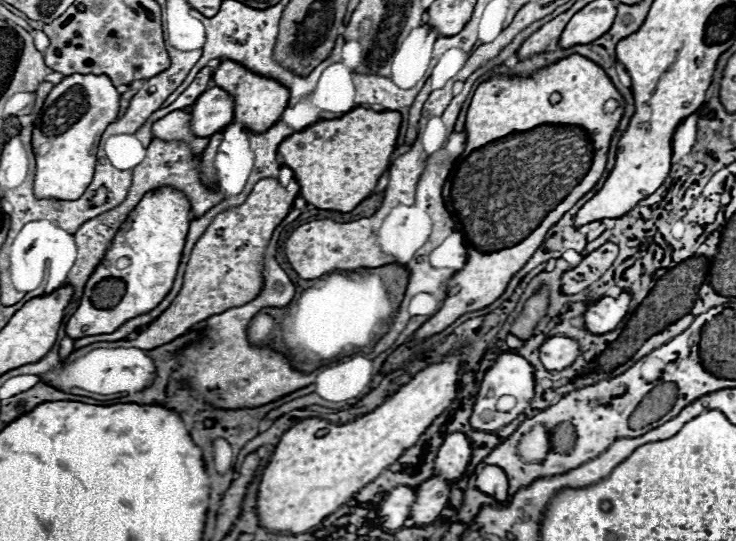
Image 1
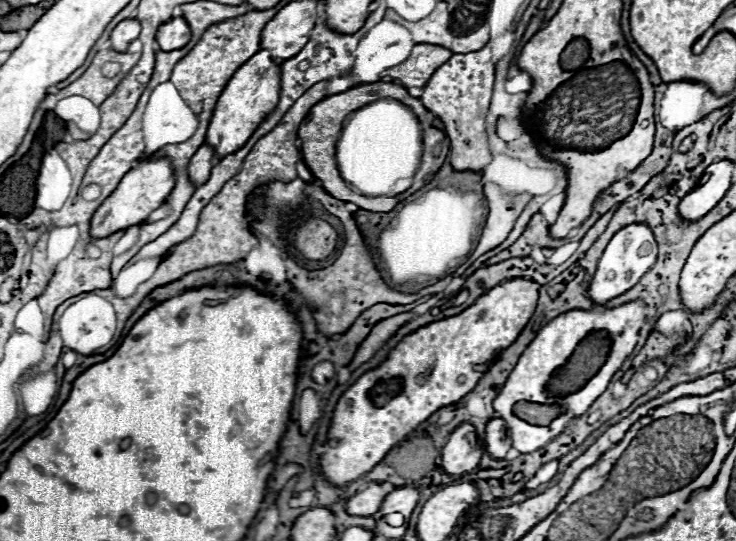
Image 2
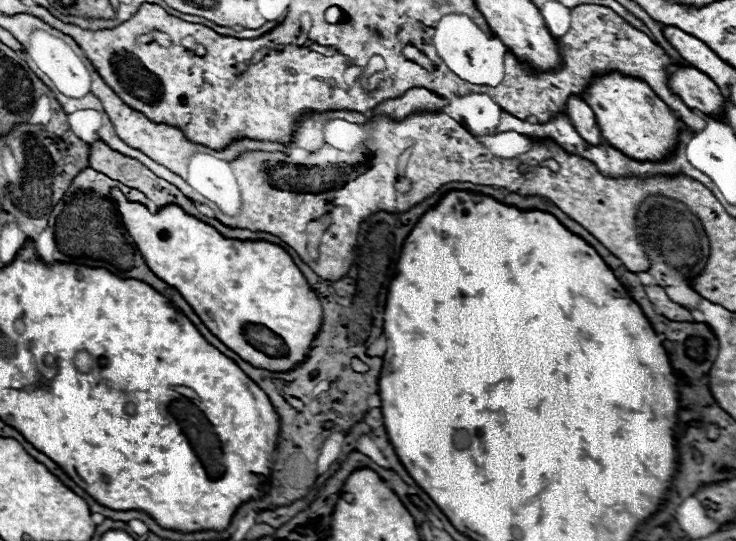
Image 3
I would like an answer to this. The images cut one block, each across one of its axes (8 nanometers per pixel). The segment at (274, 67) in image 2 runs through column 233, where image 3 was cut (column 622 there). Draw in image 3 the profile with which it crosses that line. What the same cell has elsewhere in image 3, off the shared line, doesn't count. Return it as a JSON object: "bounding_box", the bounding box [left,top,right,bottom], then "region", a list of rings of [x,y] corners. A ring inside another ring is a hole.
{"bounding_box":[584,72,680,162],"region":[[[616,72],[606,74],[590,84],[584,100],[596,116],[602,138],[622,154],[628,154],[628,158],[636,158],[638,162],[660,162],[672,156],[678,144],[680,122],[646,82]]]}

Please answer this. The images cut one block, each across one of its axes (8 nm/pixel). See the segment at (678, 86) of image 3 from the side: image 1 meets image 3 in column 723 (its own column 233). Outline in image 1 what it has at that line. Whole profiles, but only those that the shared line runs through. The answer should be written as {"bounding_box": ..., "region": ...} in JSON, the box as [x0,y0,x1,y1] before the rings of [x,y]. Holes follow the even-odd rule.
{"bounding_box":[192,86,234,136],"region":[[[218,86],[208,88],[194,104],[192,132],[196,136],[212,136],[220,132],[234,118],[234,96]]]}

